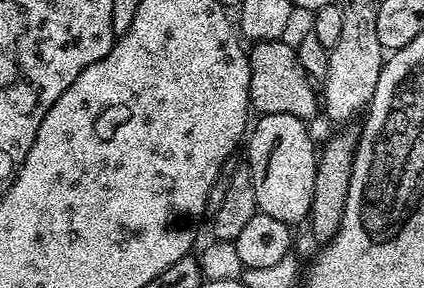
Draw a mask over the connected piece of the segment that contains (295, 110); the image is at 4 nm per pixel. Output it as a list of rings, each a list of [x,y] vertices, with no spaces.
[[[255,42],[249,48],[251,108],[259,116],[288,113],[297,119],[313,120],[313,115],[320,111],[319,92],[308,73],[304,73],[304,65],[300,65],[297,50],[284,42]]]

